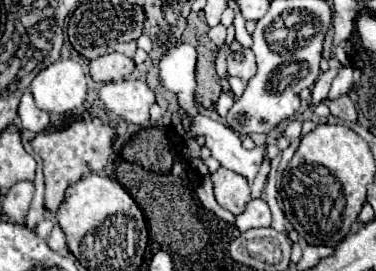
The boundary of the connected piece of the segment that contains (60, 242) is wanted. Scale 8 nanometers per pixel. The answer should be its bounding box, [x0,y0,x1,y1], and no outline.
[47,226,67,252]

